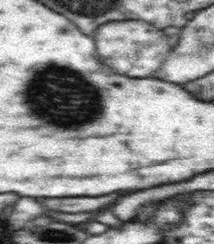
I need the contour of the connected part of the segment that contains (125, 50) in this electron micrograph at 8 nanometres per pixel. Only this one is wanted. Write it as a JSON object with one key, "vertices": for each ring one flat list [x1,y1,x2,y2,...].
{"vertices":[[112,20,110,24,102,24,102,28,94,32,94,42,96,42,100,60,106,66,114,68,118,74,124,74,130,78,146,78,150,72,156,72,158,66,162,66,166,54,170,52,162,32,142,20,128,20,128,22,118,20,118,24,114,24]]}

